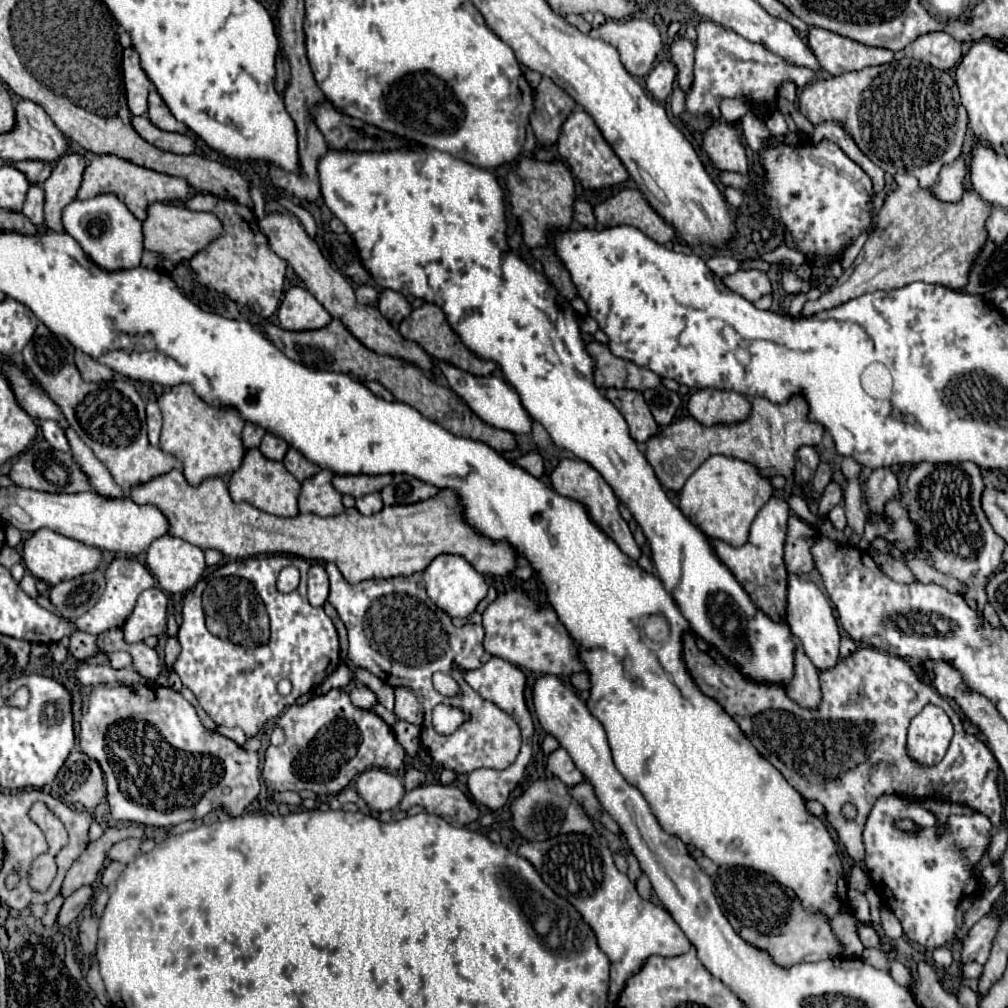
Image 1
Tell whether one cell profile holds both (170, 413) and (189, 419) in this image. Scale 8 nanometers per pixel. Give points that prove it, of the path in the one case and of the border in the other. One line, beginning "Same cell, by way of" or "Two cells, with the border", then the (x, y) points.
Same cell, by way of (179, 414)

